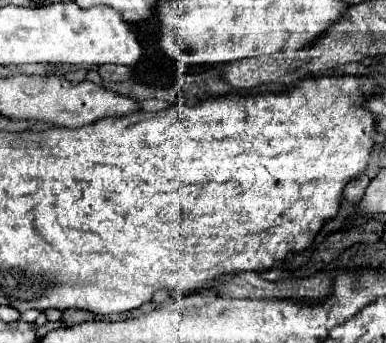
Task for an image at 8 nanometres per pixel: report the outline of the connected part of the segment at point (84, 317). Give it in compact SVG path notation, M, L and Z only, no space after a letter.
M70 309L70 311L66 311L66 317L64 317L64 321L68 325L84 323L84 321L90 321L90 319L98 319L98 315L92 313L92 311L84 311L84 309Z

